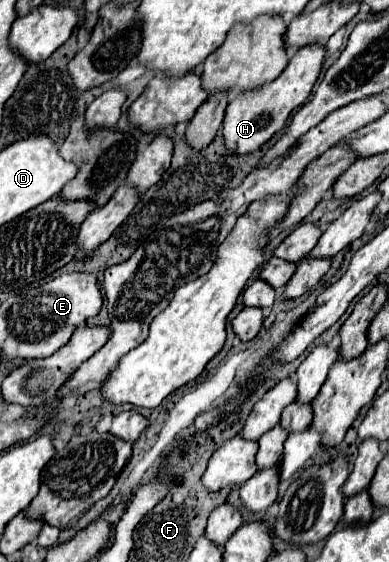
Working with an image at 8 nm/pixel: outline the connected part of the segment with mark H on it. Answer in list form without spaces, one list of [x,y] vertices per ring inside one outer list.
[[[321,45],[301,47],[293,55],[293,59],[285,67],[285,71],[275,81],[271,81],[269,85],[263,85],[259,91],[249,91],[249,95],[247,93],[235,95],[229,101],[227,111],[225,111],[225,119],[223,119],[225,147],[239,153],[239,155],[253,153],[263,143],[267,143],[277,131],[281,131],[285,127],[285,121],[289,119],[289,115],[297,107],[301,107],[307,101],[307,97],[311,95],[311,89],[313,89],[317,75],[321,71],[323,55],[325,55],[325,47],[321,47]]]

